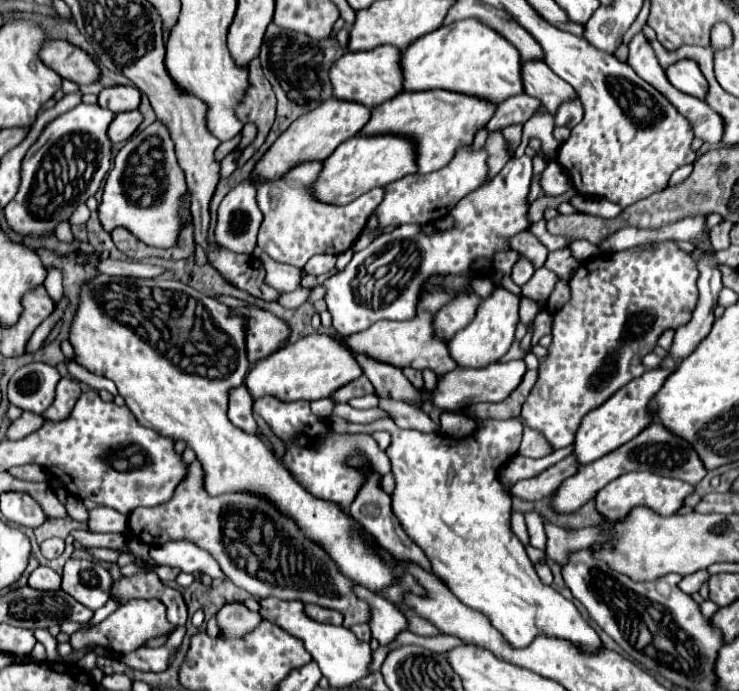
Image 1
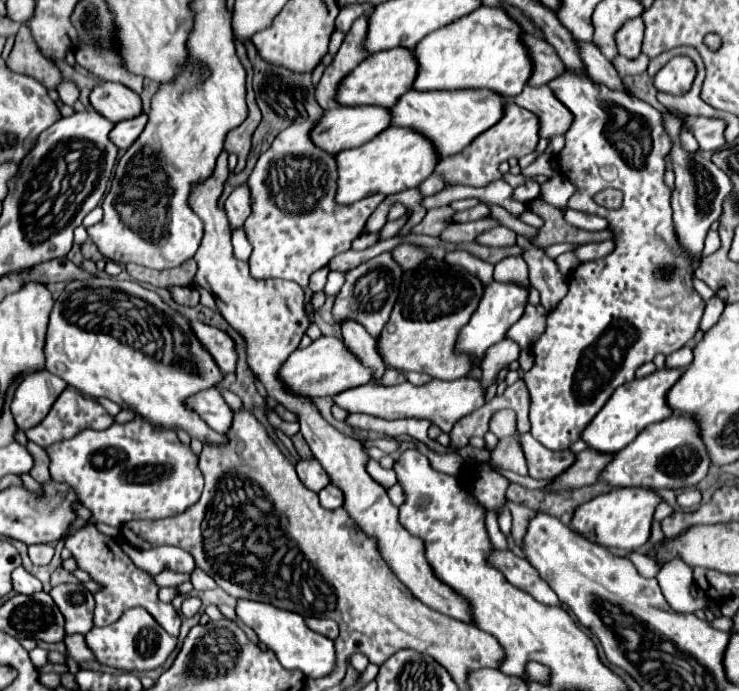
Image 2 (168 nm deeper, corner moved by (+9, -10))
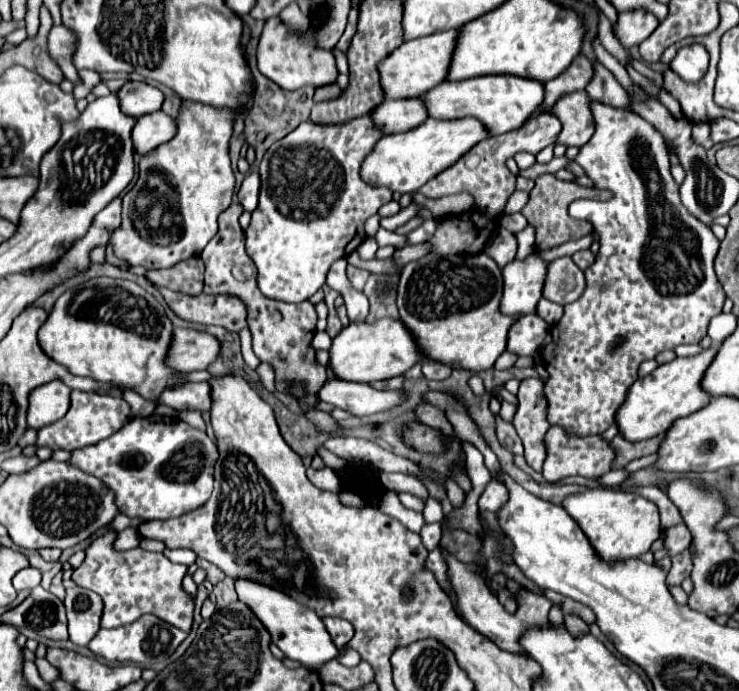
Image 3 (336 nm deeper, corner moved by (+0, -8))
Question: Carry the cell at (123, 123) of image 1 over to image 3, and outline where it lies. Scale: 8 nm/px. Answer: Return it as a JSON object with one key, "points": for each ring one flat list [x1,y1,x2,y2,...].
{"points":[[161,110,141,116,131,130,133,146,139,154,147,154,149,150,157,148,159,144,171,140,173,134,175,134,175,120,169,118]]}

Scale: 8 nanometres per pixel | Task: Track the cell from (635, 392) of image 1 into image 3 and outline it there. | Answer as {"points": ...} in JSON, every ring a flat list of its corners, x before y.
{"points":[[711,346,697,356,675,358,673,362,653,370,649,376,633,382,629,394,625,396,625,402,619,406,615,414,615,424,619,428,619,434,625,434,629,442,647,440,663,434,673,420,689,416,695,410,703,408,709,402,709,394,701,390,701,378,707,366,711,364,711,360,715,358,715,354,717,354,717,346]]}

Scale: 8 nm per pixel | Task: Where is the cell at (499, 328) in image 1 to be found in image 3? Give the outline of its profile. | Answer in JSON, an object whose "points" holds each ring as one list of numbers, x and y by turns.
{"points":[[535,254,525,260,513,260,503,268,503,298,501,314,505,316,525,316,533,314,541,298,547,262]]}

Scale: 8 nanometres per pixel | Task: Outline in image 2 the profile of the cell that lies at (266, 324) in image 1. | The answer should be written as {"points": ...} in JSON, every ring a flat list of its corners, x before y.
{"points":[[190,322,190,328,192,328,194,336,200,340,202,348,210,352,216,366,226,374,234,372,234,368,236,368,236,350,234,350,232,338,226,332,214,328,214,326,202,324,202,322]]}

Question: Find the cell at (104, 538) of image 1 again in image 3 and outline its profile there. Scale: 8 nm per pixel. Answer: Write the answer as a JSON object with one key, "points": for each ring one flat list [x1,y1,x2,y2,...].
{"points":[[107,530,103,536,91,540,91,544,85,548,83,564,73,572,73,580,79,586,89,588,103,598,105,610,101,628,119,628,135,622,143,614,155,614,179,630,189,632,193,624,193,598,181,590,181,580,187,566,169,562,161,552,141,548,119,552,113,548,115,538,117,532]]}

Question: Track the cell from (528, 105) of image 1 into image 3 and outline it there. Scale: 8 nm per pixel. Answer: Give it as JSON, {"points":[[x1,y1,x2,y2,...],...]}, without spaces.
{"points":[[545,112,545,114,529,116,529,120,525,120,525,124,519,126,515,132,511,130,507,134,491,136,475,144,473,150,463,154,453,166,449,166,447,170,431,178,425,186,421,186,419,192,427,198,441,198,457,192,469,192,475,198,475,206,467,214,459,218,449,218,437,228,435,236,431,238,433,252,435,254,479,254,495,230,493,218,503,212,509,194,513,194,515,190,515,176,505,166,507,158,515,156,517,152,531,152,531,154,541,152,543,148,555,144,559,130,561,130,561,122,553,114]]}

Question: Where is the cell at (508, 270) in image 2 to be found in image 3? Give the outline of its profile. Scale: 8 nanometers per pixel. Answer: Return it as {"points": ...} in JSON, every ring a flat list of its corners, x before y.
{"points":[[527,226,523,232,517,234,517,242,519,242,519,250,517,250,517,260,527,258,529,254,535,252,535,232,531,226]]}

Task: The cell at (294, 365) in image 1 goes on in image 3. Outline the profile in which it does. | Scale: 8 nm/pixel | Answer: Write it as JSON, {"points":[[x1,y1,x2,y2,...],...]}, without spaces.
{"points":[[381,318,373,324,367,322,349,324,333,338,333,344,329,348,329,362,333,376,347,382,371,384,377,380,389,380,393,376,401,376,419,360,421,354,411,334,401,324,401,320,391,320,391,318]]}

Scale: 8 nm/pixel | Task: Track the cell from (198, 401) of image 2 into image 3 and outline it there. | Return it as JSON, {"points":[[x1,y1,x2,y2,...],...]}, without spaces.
{"points":[[187,382,179,388,169,388,161,394,157,402,171,406,175,410,209,412,209,384,207,382]]}

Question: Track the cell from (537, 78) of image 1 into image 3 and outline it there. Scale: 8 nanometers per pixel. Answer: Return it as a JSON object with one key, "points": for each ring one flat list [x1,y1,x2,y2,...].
{"points":[[585,90,561,96,557,104,553,104,553,110,549,110,549,114,561,120,563,128,557,142,565,146,583,146,595,130,589,110,589,96]]}

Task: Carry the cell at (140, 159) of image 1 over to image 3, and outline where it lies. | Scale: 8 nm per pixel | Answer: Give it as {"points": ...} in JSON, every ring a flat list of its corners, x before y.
{"points":[[183,102,181,108,179,108,179,116,177,116,177,134,157,146,157,150,151,150,149,154,143,154,141,160,139,160,139,178,137,178,137,184,123,196,123,222,117,230,113,230,111,234,111,248,115,252,115,256,119,260,125,260,129,266,147,266,147,268,171,268,175,266,177,262,183,262,191,256,199,256,203,252,203,248,207,246,207,242,217,234,217,216,229,208,231,204,231,196,233,196,233,188,235,188,235,176,233,176,233,170,231,170,231,160,229,160,229,140,231,140,231,134,233,134,233,122,237,115,233,110,218,110,212,106,202,104,199,102]]}

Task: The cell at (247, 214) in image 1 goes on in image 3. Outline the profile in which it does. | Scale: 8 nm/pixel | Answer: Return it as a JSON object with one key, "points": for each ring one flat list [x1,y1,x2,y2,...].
{"points":[[251,172,251,174,243,180,237,196,239,196,241,206,243,206,247,212,253,212,253,210,257,208,257,196,259,196,259,174,257,174,257,172]]}

